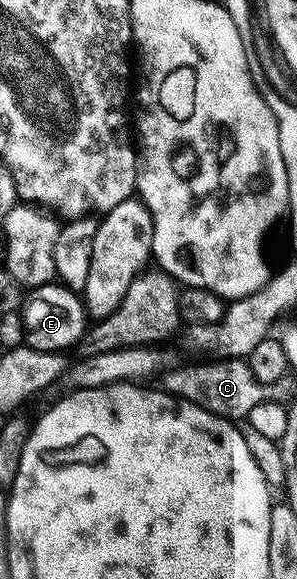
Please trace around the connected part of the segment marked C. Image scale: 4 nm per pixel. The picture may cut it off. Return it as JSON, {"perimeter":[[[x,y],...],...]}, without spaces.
{"perimeter":[[[230,358],[224,361],[211,362],[213,363],[209,365],[201,363],[197,367],[185,367],[181,371],[170,370],[162,378],[162,390],[166,391],[168,395],[176,395],[179,399],[189,401],[209,413],[221,416],[223,419],[246,420],[253,405],[268,398],[268,388],[254,379],[249,365],[243,359]]]}

